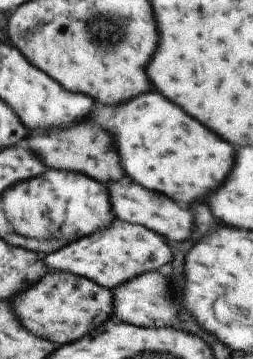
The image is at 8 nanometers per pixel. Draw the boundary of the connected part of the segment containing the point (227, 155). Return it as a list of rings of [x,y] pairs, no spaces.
[[[145,93],[119,107],[95,105],[91,119],[115,137],[124,172],[133,182],[152,192],[165,193],[180,205],[189,207],[189,203],[205,199],[233,169],[235,147],[227,141],[223,143],[221,137],[161,93]]]

